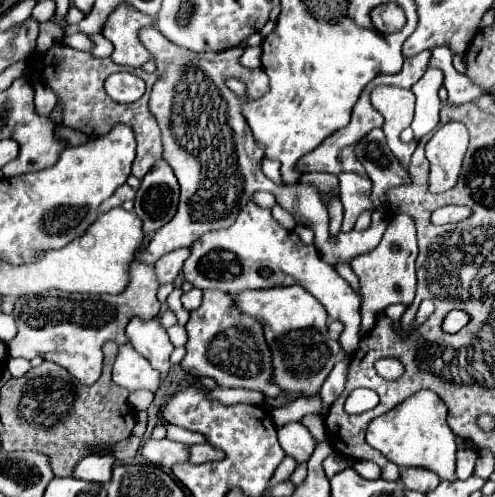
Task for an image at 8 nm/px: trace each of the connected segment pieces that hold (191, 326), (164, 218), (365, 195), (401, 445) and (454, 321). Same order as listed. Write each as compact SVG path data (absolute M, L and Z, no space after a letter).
M216 289L204 291L202 305L190 313L186 331L186 357L180 363L186 373L194 377L212 377L220 387L244 387L260 391L266 397L278 397L282 393L282 389L272 383L272 353L264 339L262 323L242 313L234 303L232 293Z
M158 159L144 175L134 201L134 213L142 219L146 233L158 231L174 217L178 193L180 189L174 171L164 159Z
M358 173L340 175L340 201L344 205L342 231L352 231L362 211L374 211L370 193L372 193L372 181L368 177L362 177Z
M418 391L388 413L368 425L368 443L382 451L398 467L422 467L438 473L440 479L454 481L456 475L456 435L447 423L447 407L432 391Z
M454 309L454 311L450 311L450 313L446 315L442 329L444 329L446 333L458 333L458 331L460 331L462 327L466 327L468 323L470 323L470 315L468 315L466 311Z

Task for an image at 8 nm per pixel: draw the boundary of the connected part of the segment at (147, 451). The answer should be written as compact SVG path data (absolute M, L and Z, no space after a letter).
M148 439L140 453L146 461L154 463L154 465L160 465L160 467L172 467L176 463L186 463L188 457L190 457L190 445L184 445L184 443L178 443L178 441L170 441L170 439Z

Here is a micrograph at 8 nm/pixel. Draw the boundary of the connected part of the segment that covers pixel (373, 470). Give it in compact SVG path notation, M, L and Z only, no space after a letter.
M356 460L353 468L355 471L365 479L379 479L381 476L380 468L373 462Z

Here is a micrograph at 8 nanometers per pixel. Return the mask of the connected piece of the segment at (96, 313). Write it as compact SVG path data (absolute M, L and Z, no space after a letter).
M134 261L130 271L132 279L120 295L84 295L50 289L34 297L18 297L12 311L18 333L8 343L8 355L24 359L44 357L64 367L80 383L92 385L102 371L102 345L106 341L116 341L118 345L126 343L124 329L132 315L150 319L160 311L160 301L156 299L160 283L154 265Z

